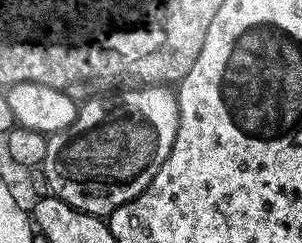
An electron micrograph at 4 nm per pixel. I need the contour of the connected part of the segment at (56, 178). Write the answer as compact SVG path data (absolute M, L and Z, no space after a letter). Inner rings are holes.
M168 86L129 88L132 88L129 92L116 92L113 96L100 96L97 100L81 103L71 126L65 132L54 132L48 136L46 158L42 165L44 180L48 183L47 191L79 212L107 218L114 210L118 210L118 206L142 194L174 146L180 117L175 91Z

